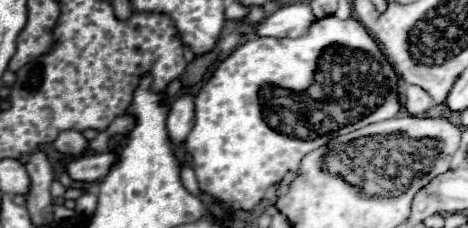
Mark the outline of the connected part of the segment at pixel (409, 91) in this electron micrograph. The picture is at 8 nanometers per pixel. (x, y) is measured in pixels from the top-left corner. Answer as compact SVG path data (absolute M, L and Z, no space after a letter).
M408 84L408 86L404 86L402 94L404 94L404 108L406 108L410 114L414 114L414 116L424 114L424 112L432 106L430 94L428 94L424 88L418 88L418 86L414 86L414 84Z

